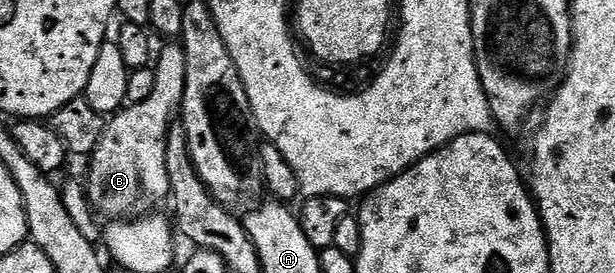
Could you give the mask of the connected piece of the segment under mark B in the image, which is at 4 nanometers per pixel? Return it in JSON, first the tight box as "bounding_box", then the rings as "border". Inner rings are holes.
{"bounding_box":[84,41,188,221],"border":[[[170,41],[166,48],[157,52],[152,66],[156,85],[145,101],[131,103],[122,108],[107,122],[106,132],[100,145],[89,156],[90,176],[84,179],[86,198],[99,216],[107,215],[107,220],[114,221],[119,217],[141,217],[157,203],[170,199],[170,182],[168,181],[168,153],[166,152],[166,138],[171,125],[179,118],[184,97],[184,81],[188,81],[188,61],[184,61],[184,49],[181,42]]]}

